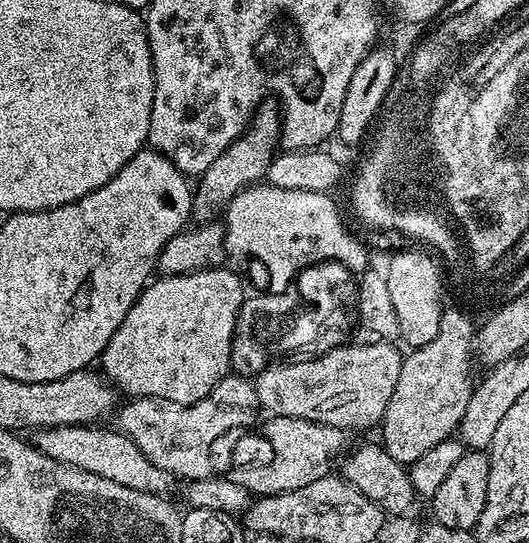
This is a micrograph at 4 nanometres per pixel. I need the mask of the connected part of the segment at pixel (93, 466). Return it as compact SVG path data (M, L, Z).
M89 424L86 426L45 426L35 431L34 445L38 452L50 456L50 460L58 460L62 464L70 464L74 468L82 468L82 472L94 472L94 476L106 476L106 480L114 480L114 484L122 484L126 488L134 488L143 494L167 495L168 488L174 483L173 475L167 474L158 464L150 464L142 450L125 434L115 428L103 430L103 425Z

